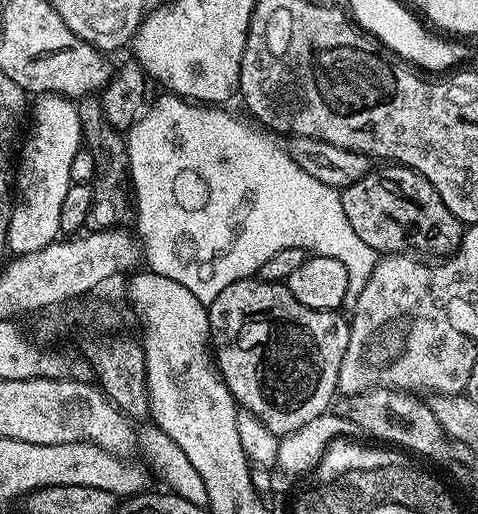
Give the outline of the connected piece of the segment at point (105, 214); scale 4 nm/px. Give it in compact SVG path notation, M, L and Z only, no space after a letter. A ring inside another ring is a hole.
M88 97L78 100L77 106L83 130L83 143L86 151L93 153L93 165L95 166L95 177L91 183L93 201L89 209L87 227L93 231L102 231L118 224L123 221L119 219L129 215L128 200L132 198L133 188L127 156L127 140L120 131L113 129L113 125L109 125L109 121L105 121L105 113L101 109L98 98Z

